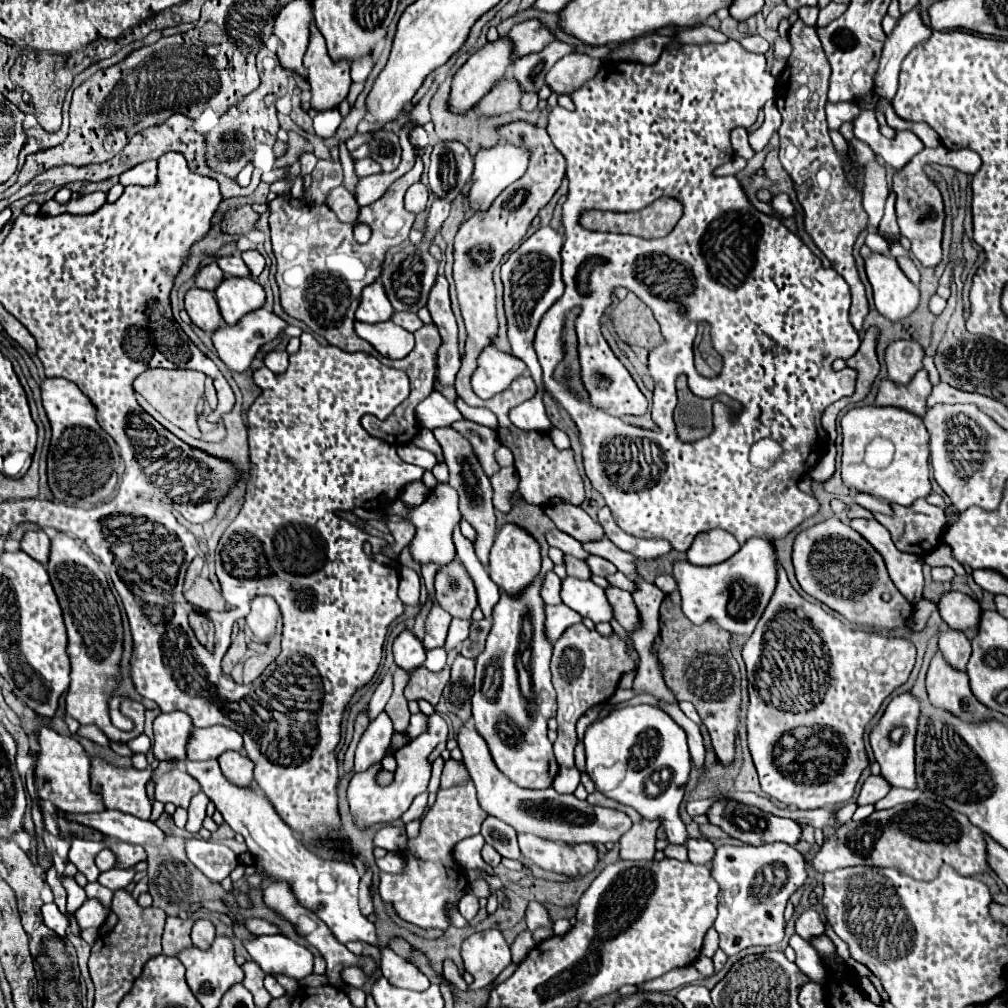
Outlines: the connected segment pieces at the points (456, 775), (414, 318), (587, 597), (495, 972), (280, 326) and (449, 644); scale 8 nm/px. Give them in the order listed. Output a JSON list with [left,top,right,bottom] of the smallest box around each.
[[441,760,469,788],[391,314,423,332],[561,576,613,622],[461,930,511,990],[211,308,287,372],[445,618,471,650]]

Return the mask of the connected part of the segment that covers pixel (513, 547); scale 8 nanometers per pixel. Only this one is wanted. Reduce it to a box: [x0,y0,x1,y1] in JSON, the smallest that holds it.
[489,524,541,598]

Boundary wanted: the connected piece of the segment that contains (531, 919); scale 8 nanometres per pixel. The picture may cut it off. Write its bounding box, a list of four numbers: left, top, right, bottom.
[527,902,551,932]

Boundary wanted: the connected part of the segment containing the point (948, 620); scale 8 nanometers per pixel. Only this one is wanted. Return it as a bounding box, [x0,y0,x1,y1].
[937,590,979,630]

